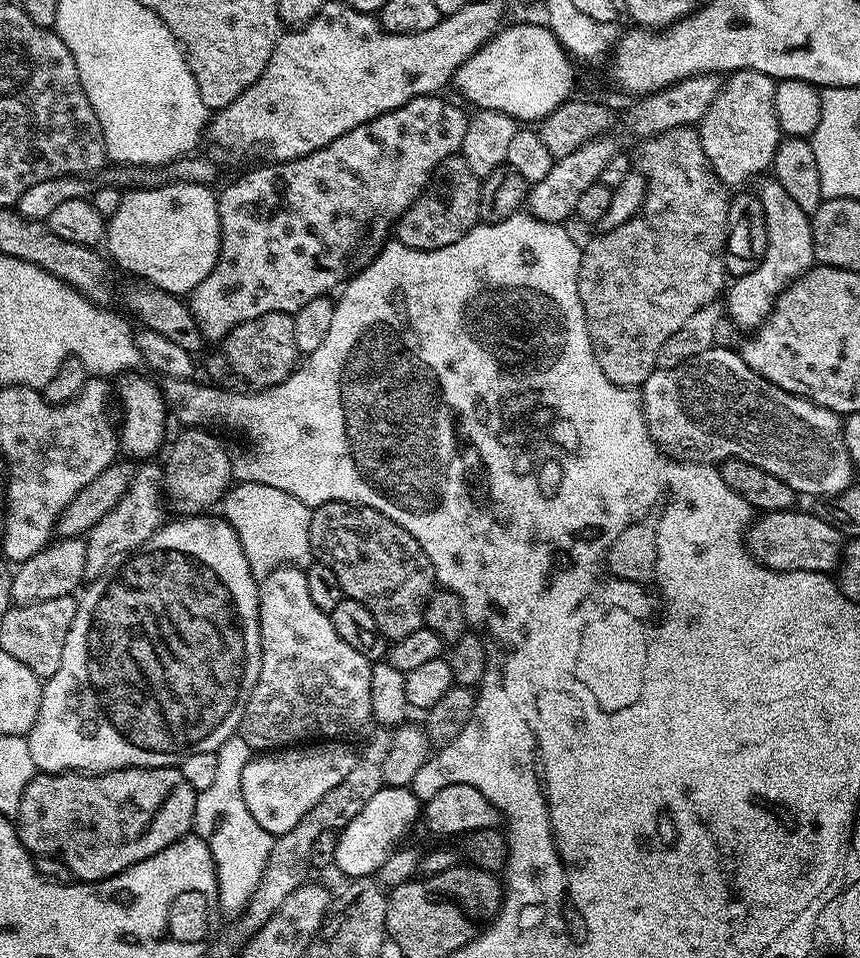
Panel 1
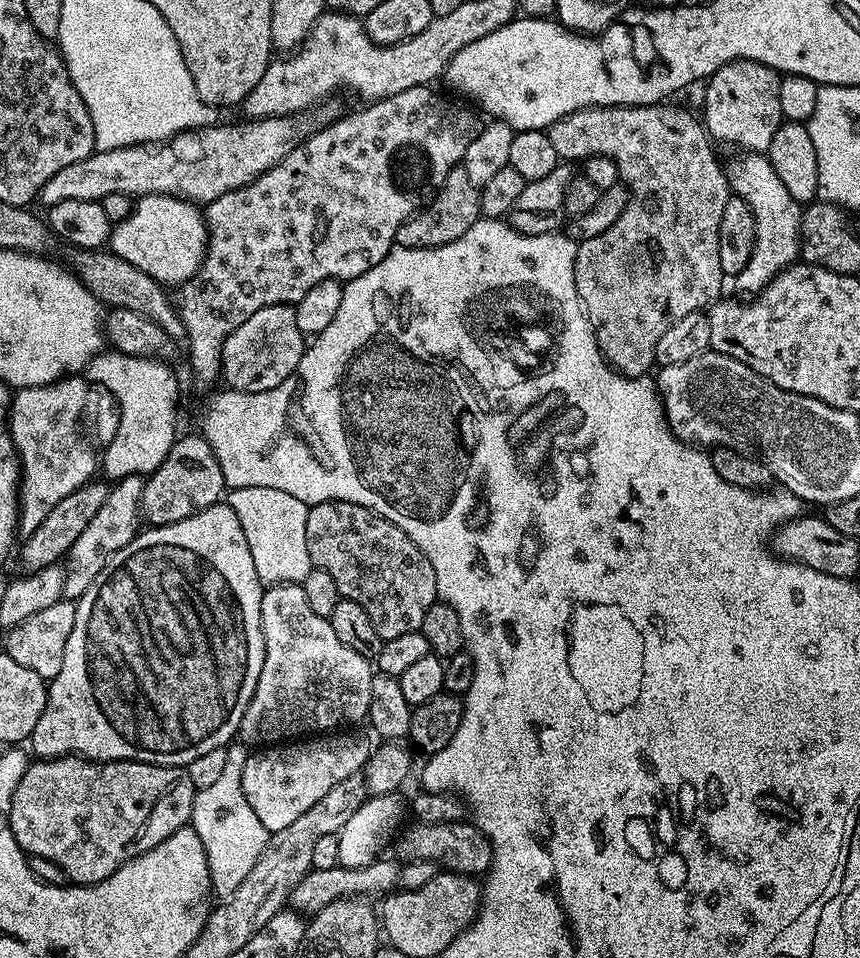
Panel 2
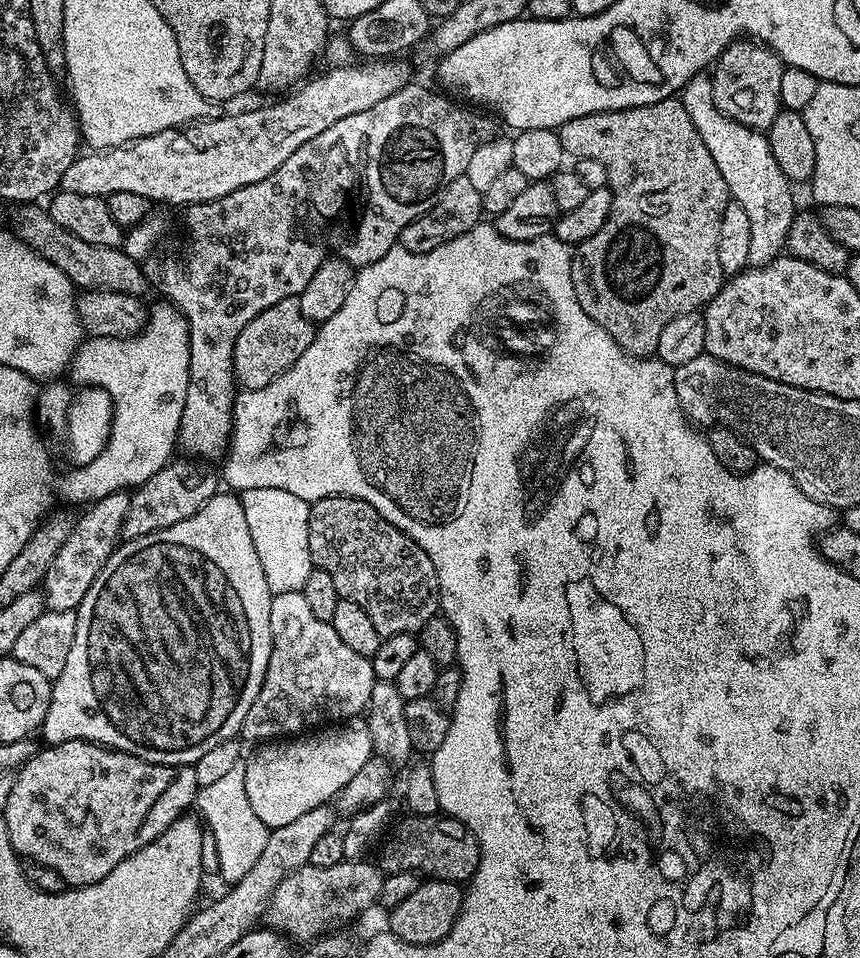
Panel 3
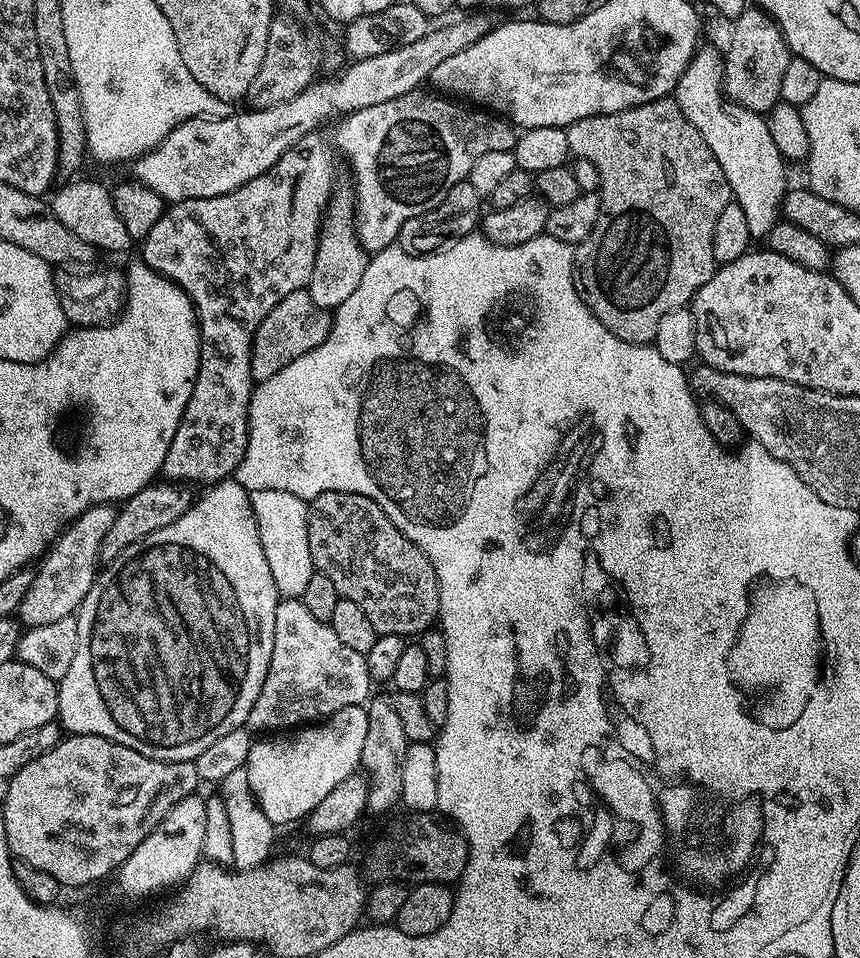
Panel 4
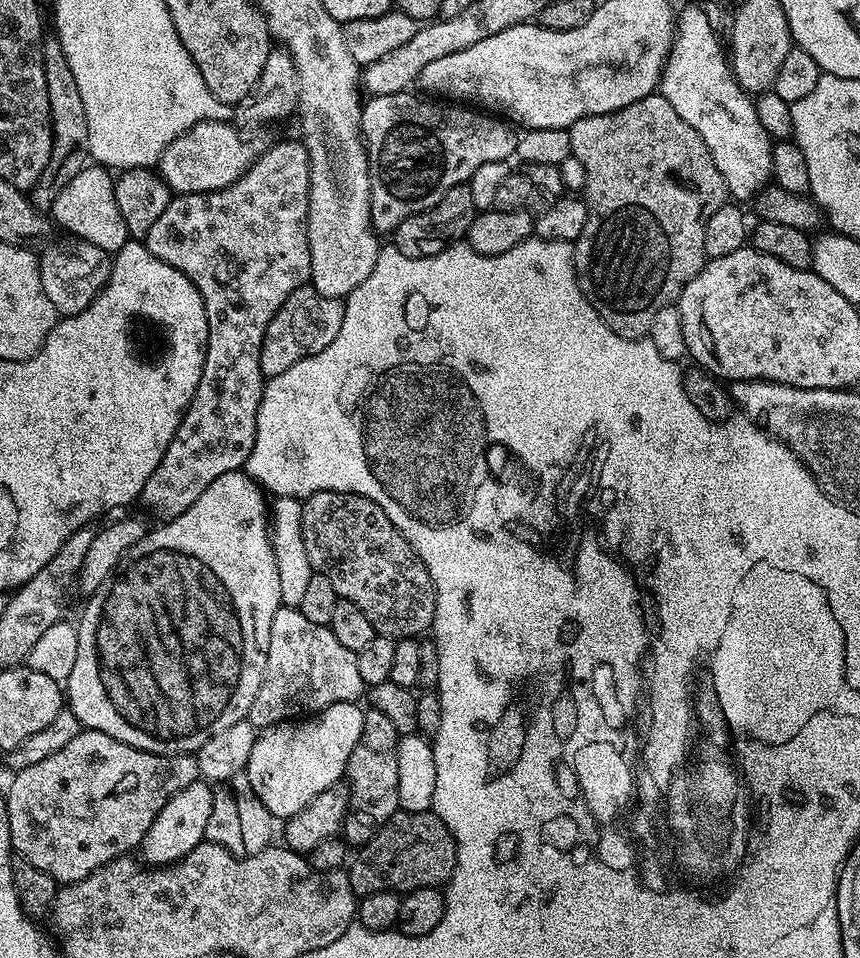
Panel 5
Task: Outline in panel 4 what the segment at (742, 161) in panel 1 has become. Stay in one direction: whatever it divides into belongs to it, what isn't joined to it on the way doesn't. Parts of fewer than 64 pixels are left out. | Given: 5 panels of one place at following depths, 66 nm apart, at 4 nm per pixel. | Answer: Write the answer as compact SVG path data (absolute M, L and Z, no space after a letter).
M748 6L736 20L731 21L732 37L728 40L728 52L723 53L724 57L724 95L733 100L738 106L742 106L751 112L767 114L775 104L781 101L780 91L782 90L782 74L786 74L786 66L794 59L788 51L788 43L784 40L779 26L767 16L761 8Z

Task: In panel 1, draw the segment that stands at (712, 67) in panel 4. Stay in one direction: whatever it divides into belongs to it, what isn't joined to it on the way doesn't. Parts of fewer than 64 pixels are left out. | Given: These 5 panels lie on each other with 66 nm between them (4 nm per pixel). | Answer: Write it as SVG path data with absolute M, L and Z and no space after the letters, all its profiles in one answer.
M764 179L759 181L761 184L760 188L758 187L758 195L762 202L762 210L766 212L766 250L758 266L754 266L750 274L735 277L726 288L727 319L732 319L738 327L748 328L747 330L759 328L764 319L771 314L776 299L799 276L806 274L809 268L816 264L810 216L802 211L785 190L782 190L776 179Z

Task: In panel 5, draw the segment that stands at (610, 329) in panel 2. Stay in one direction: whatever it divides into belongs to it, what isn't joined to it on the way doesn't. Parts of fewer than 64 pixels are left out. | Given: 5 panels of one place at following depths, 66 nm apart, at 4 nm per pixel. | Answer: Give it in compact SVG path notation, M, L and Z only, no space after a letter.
M653 94L642 98L638 102L630 102L630 106L622 106L622 110L614 110L610 114L594 114L574 122L568 129L570 134L570 146L572 155L586 166L586 186L582 193L582 199L588 207L588 217L586 226L582 234L574 242L574 267L576 270L577 285L584 292L585 300L590 302L593 313L599 316L602 323L608 329L614 330L621 340L639 340L647 337L650 326L654 322L654 314L662 310L666 305L679 301L680 291L703 270L706 263L704 254L704 239L706 238L706 222L714 215L714 210L722 206L729 199L728 187L718 174L718 166L714 166L714 158L702 142L698 130L694 126L689 126L682 117L675 111L670 102L659 94Z

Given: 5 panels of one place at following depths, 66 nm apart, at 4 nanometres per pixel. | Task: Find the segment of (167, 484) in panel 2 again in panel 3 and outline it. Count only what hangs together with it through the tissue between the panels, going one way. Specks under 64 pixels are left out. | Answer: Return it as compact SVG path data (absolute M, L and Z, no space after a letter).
M176 458L158 470L154 478L146 478L146 482L142 482L130 495L130 510L126 510L126 522L122 522L120 531L121 541L154 534L158 530L166 530L166 526L174 526L174 522L190 518L190 514L194 514L218 491L218 472L212 468L215 467L203 460Z

